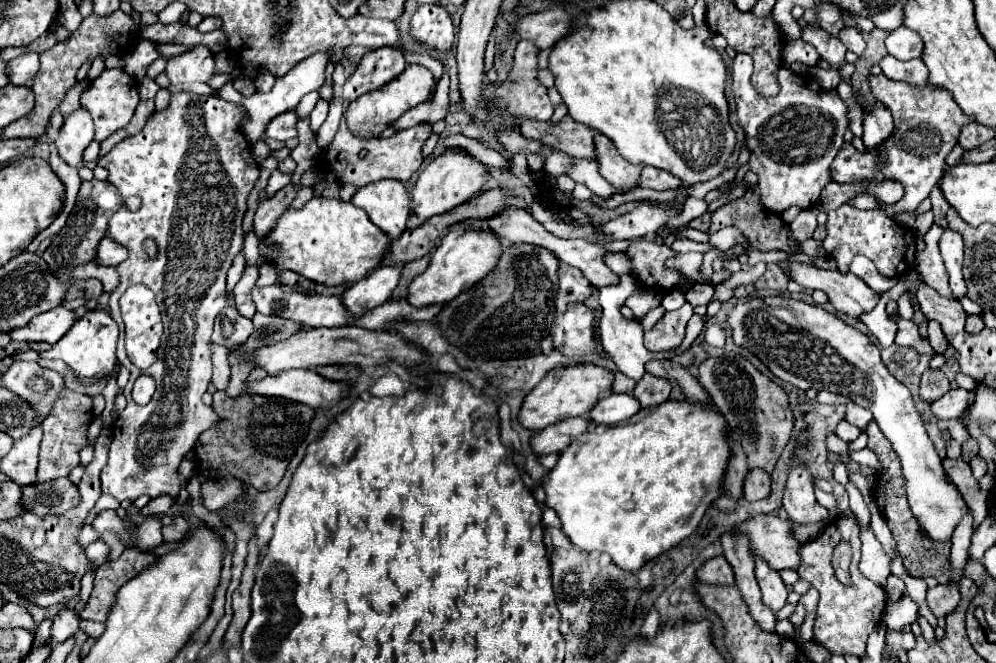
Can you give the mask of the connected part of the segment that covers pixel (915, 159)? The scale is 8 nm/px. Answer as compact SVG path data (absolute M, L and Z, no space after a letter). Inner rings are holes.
M868 75L868 83L872 89L872 95L880 99L894 117L894 133L886 145L872 149L858 151L854 145L844 143L842 151L832 161L832 181L836 183L860 183L864 179L892 179L900 181L904 185L904 197L896 205L881 205L890 217L900 211L914 211L922 199L930 195L934 185L944 173L946 167L946 155L952 151L952 147L958 143L960 127L972 123L974 119L970 115L964 115L960 107L956 107L952 95L942 89L924 87L922 91L912 89L906 83L890 81L884 75Z

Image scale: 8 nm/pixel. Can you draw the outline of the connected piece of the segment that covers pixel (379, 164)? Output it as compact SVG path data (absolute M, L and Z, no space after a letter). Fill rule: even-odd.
M342 119L334 141L326 149L324 161L326 169L334 173L338 183L350 183L354 187L364 187L372 181L380 179L398 179L398 181L408 181L418 167L422 165L422 145L430 137L430 125L416 125L410 129L404 129L396 133L390 139L354 139L354 135L346 127L346 119ZM360 151L368 151L366 157L360 157Z

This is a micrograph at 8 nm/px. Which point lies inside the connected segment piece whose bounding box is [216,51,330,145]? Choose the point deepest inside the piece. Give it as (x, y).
(307, 76)

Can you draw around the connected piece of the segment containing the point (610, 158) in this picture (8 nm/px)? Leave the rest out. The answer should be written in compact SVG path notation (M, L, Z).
M596 133L596 159L600 165L600 175L608 179L616 189L634 189L638 175L642 171L640 165L628 163L614 147L614 143L606 137Z

